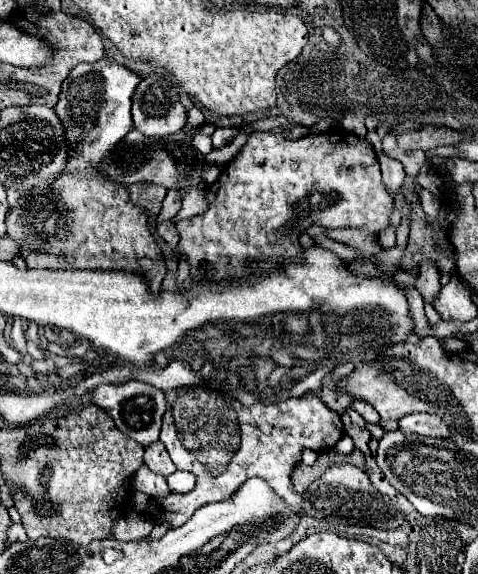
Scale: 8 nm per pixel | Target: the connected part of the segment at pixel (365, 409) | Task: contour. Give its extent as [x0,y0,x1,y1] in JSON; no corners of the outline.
[352,400,380,424]

